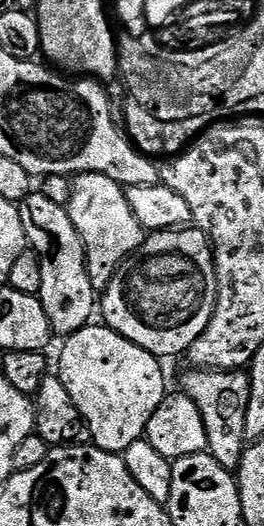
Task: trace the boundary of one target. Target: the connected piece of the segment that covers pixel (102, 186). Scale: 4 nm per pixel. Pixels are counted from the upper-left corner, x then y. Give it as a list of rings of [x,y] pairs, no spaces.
[[[85,171],[72,176],[67,210],[85,246],[85,264],[94,288],[104,289],[109,280],[143,242],[143,229],[127,205],[125,188],[111,177]]]

